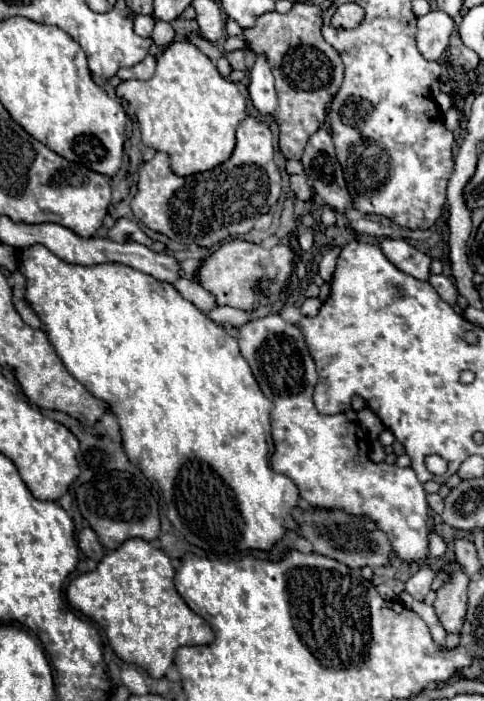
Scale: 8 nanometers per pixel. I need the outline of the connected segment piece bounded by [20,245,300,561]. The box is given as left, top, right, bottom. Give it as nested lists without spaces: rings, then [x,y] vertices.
[[[32,245],[28,249],[20,251],[20,271],[26,277],[26,299],[32,305],[32,309],[38,313],[38,317],[44,323],[44,329],[48,333],[50,343],[54,345],[58,357],[66,365],[66,369],[100,401],[106,401],[110,405],[112,415],[118,419],[120,435],[122,435],[122,447],[128,455],[130,463],[138,467],[150,481],[156,481],[164,503],[166,503],[166,517],[172,523],[172,527],[184,537],[188,545],[194,545],[202,549],[212,559],[228,561],[232,557],[240,557],[246,551],[258,549],[258,551],[270,551],[284,535],[286,525],[282,519],[286,519],[294,507],[298,507],[300,493],[298,487],[288,479],[272,471],[270,467],[270,443],[272,431],[270,431],[270,409],[272,401],[264,397],[260,391],[250,365],[240,355],[238,343],[234,337],[230,337],[218,323],[208,319],[200,309],[194,307],[194,303],[186,301],[170,283],[162,283],[142,271],[136,271],[132,267],[120,265],[120,263],[102,263],[92,267],[82,265],[70,265],[62,259],[58,259],[54,253],[50,253],[44,245]]]

